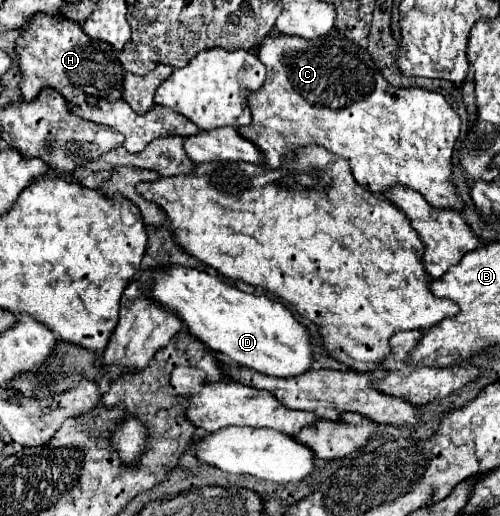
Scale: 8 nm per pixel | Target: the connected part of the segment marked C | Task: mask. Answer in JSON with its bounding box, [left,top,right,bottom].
[238,32,462,210]

